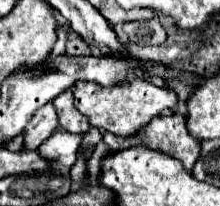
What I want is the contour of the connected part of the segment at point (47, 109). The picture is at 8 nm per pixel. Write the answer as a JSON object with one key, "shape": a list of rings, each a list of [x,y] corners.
{"shape":[[[47,103],[39,109],[39,113],[35,113],[35,117],[29,121],[23,137],[25,137],[25,143],[23,143],[23,149],[27,151],[33,151],[37,149],[47,137],[51,137],[55,133],[55,129],[59,127],[59,117],[55,113],[55,105]]]}

